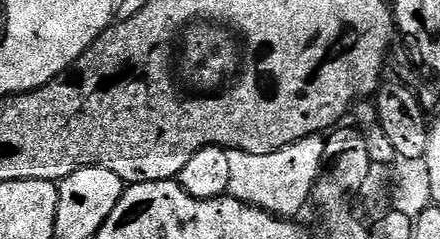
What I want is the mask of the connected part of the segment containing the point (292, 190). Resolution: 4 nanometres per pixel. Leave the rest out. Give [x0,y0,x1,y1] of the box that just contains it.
[229,134,325,219]

